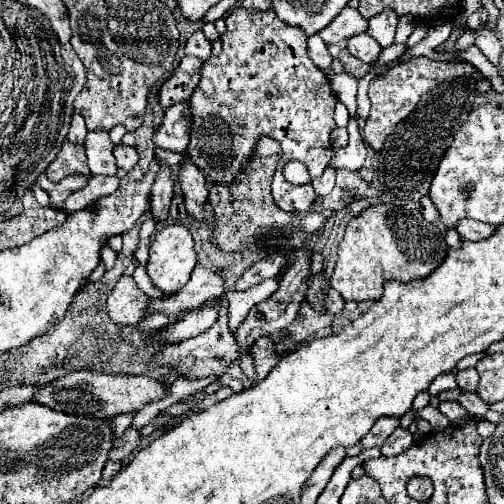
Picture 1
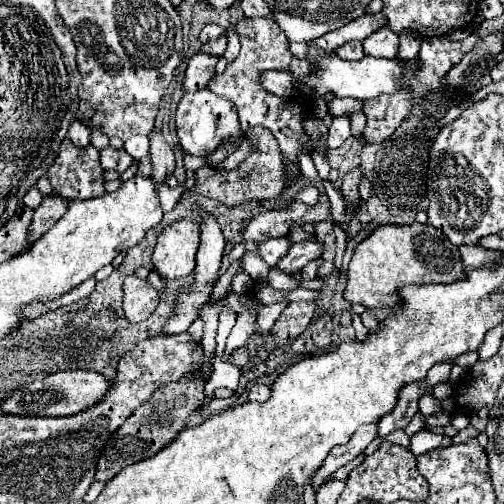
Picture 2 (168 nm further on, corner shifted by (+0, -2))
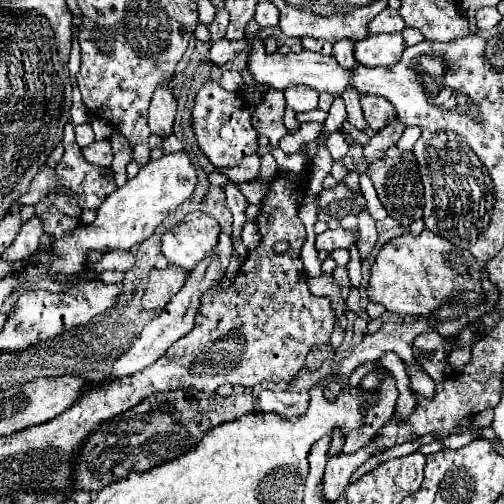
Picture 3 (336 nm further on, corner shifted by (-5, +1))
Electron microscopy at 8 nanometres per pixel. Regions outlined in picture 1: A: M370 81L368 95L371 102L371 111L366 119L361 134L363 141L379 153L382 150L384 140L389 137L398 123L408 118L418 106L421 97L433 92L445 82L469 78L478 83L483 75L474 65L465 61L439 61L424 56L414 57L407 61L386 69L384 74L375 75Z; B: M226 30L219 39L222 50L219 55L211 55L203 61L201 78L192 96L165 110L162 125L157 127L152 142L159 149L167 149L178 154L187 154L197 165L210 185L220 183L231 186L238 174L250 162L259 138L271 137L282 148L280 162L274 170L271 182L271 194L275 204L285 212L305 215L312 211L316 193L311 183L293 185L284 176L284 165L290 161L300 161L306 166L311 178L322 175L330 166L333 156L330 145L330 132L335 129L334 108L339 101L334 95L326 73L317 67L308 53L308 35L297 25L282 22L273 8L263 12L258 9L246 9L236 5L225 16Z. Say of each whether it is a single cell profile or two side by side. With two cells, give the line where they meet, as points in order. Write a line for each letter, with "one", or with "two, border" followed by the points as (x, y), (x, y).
A: one
B: two, border (187, 101), (190, 131), (185, 153)

